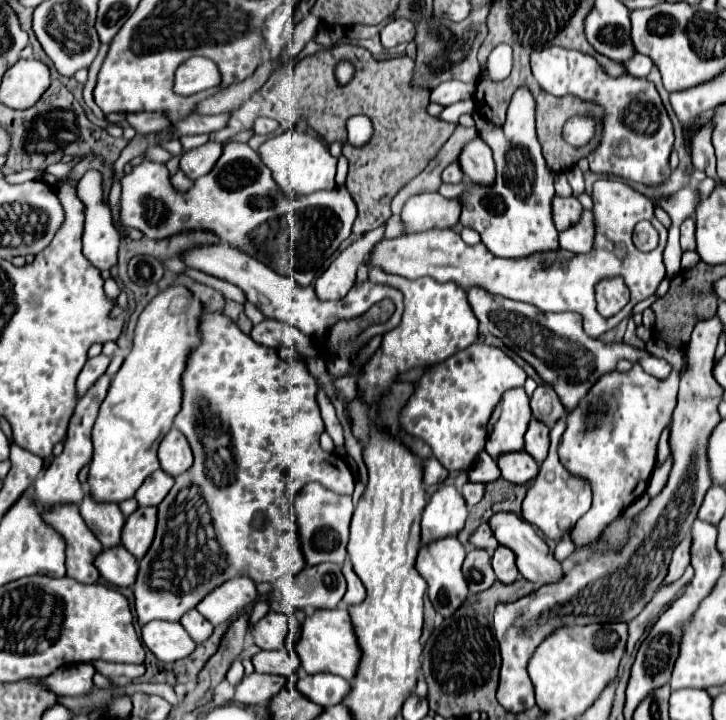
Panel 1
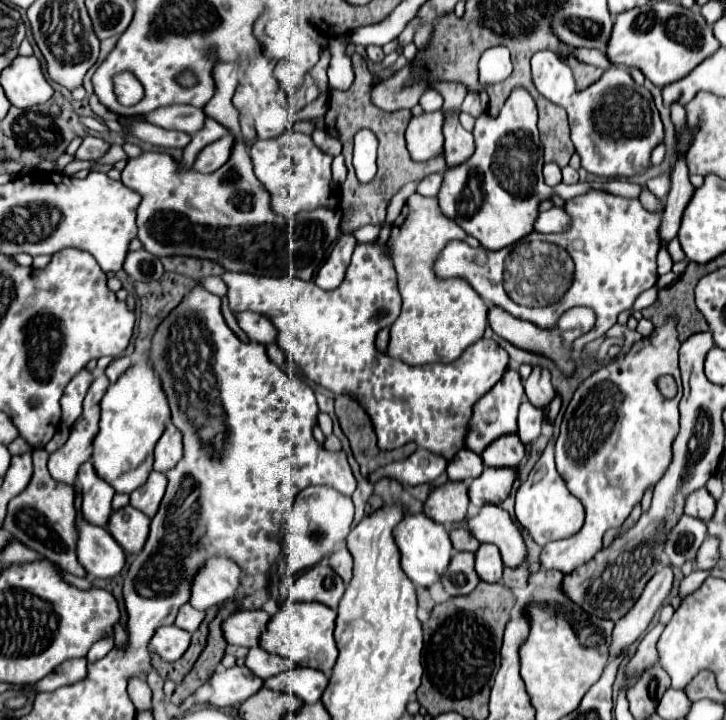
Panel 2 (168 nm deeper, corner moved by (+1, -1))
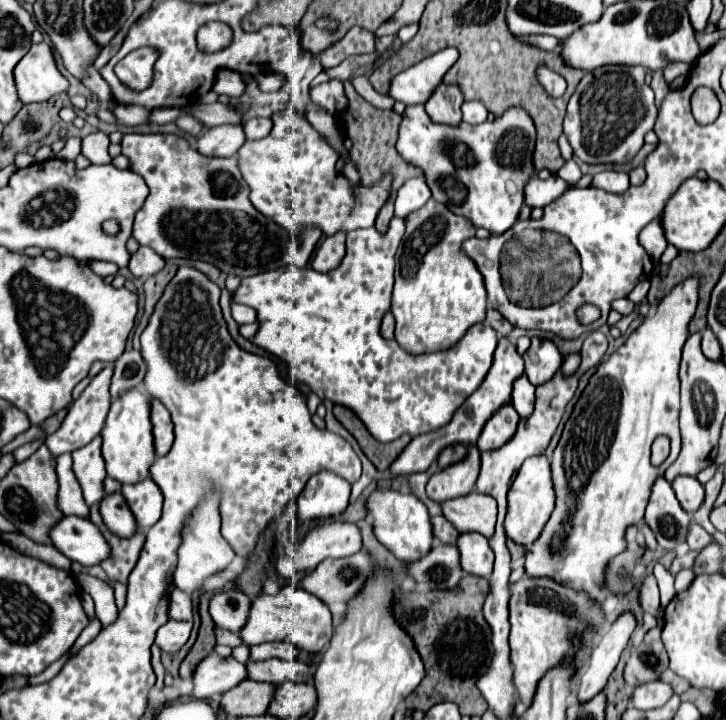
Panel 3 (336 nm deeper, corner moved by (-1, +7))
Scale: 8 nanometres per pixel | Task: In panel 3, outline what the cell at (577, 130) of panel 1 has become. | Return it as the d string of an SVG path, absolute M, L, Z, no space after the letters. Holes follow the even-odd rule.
M604 65L594 71L588 71L580 81L578 89L570 97L568 113L564 119L564 135L568 137L574 155L584 163L628 163L644 145L644 135L652 131L658 109L654 105L654 91L646 83L644 67L626 67L626 65Z

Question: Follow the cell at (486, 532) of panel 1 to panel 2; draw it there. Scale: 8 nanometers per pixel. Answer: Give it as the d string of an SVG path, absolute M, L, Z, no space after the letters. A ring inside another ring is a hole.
M454 527L450 529L450 541L454 551L476 551L478 549L478 541L470 535L470 531L466 531L464 527Z

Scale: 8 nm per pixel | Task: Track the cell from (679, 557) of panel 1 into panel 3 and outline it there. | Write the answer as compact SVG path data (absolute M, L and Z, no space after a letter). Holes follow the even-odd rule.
M624 611L602 635L598 647L594 647L590 655L588 667L580 675L580 687L578 687L580 701L592 699L592 695L600 693L606 687L606 681L616 669L620 653L628 645L634 627L636 627L636 615L632 611Z

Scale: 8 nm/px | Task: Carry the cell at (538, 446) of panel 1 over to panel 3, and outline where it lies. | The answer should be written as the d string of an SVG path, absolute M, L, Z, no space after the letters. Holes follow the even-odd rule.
M522 375L520 379L516 379L514 383L514 391L512 391L512 407L518 411L518 415L522 419L530 417L534 413L534 385L528 383L526 375Z

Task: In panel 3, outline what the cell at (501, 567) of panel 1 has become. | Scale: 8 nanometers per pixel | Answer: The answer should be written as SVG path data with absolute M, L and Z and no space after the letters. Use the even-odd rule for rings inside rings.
M462 533L456 545L460 549L464 571L490 579L494 569L494 551L488 545L488 539L480 533Z

